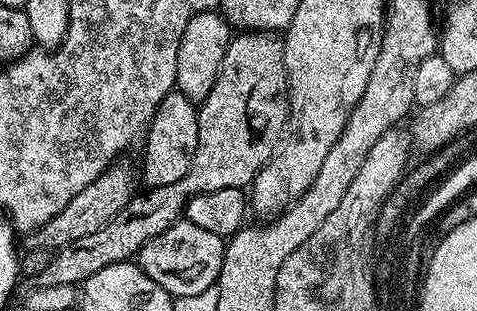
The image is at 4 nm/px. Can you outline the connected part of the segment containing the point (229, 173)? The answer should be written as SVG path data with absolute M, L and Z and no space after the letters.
M242 31L230 39L227 54L223 54L223 62L219 66L219 78L215 78L215 86L211 86L211 94L200 101L197 109L199 122L199 142L195 146L195 158L191 158L191 170L179 178L179 182L171 182L171 186L159 186L138 191L137 195L103 226L103 230L95 230L95 234L87 234L83 238L75 238L75 242L64 244L56 249L51 266L43 270L43 274L32 277L33 288L43 286L84 285L91 274L99 274L107 266L115 266L115 262L132 261L138 250L151 238L163 234L176 220L182 219L185 206L193 196L215 190L228 188L248 189L259 174L264 164L269 163L282 143L281 131L286 131L290 123L289 114L289 79L285 69L285 45L280 35L271 32Z

